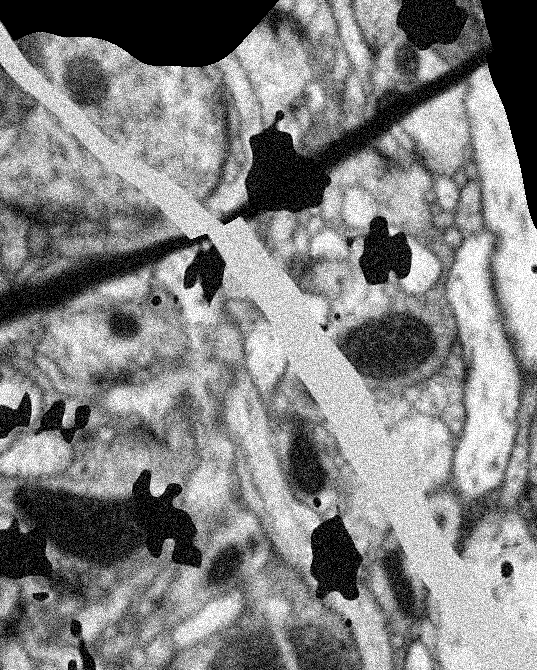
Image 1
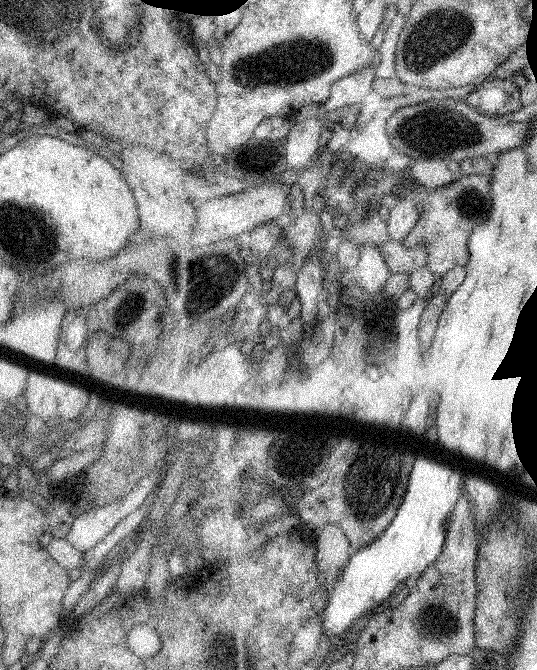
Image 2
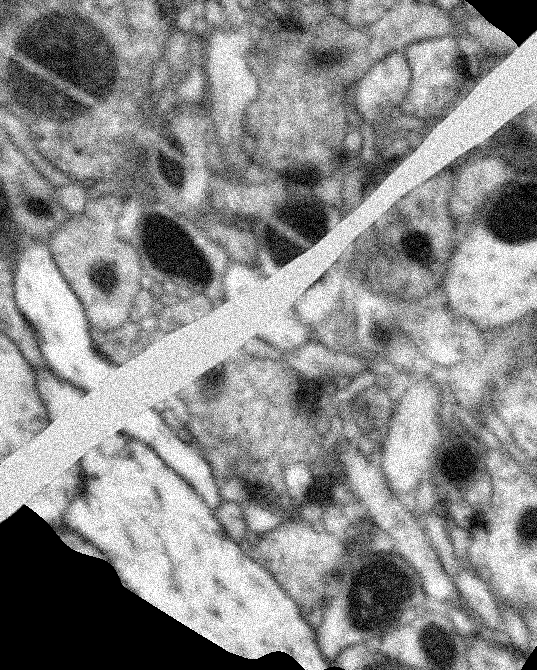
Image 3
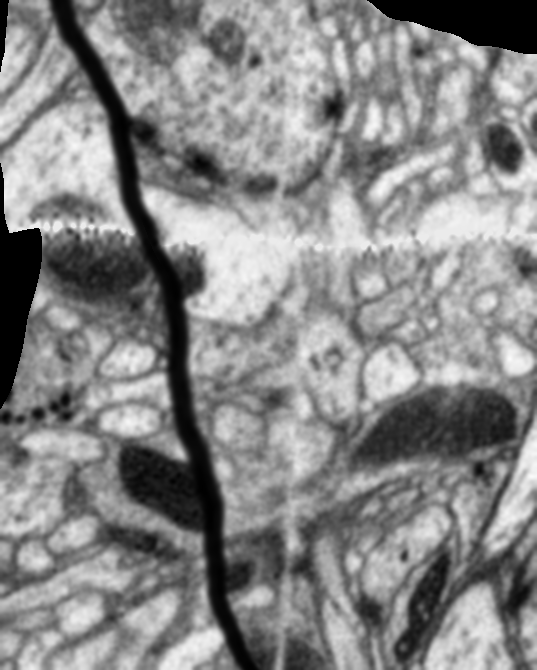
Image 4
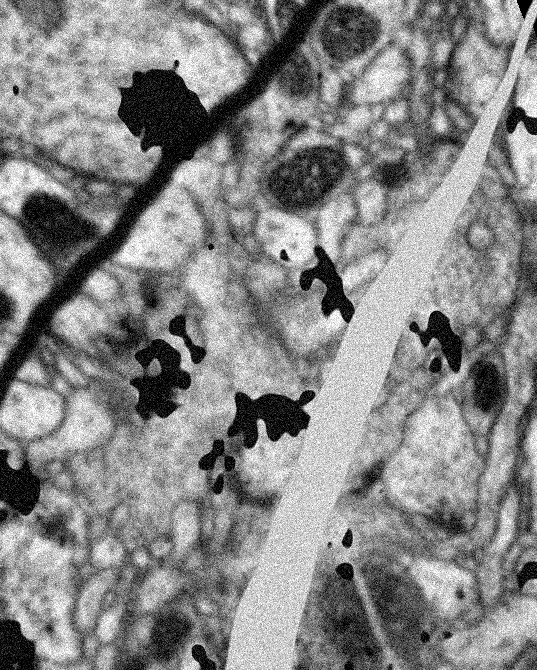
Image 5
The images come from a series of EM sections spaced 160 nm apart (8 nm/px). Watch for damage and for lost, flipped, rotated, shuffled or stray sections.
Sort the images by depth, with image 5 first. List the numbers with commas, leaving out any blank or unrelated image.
5, 4, 1, 3, 2

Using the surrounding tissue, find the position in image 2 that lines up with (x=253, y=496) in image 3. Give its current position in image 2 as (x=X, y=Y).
(x=410, y=301)

